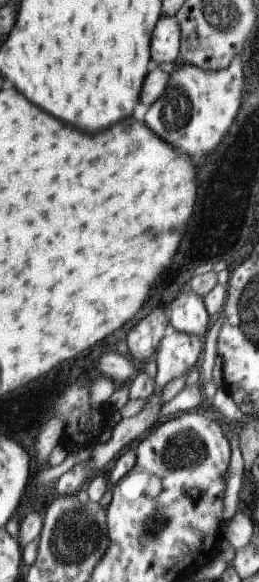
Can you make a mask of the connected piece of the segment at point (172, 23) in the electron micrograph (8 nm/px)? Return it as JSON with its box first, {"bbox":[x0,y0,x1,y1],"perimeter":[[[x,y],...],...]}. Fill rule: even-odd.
{"bbox":[151,16,181,64],"perimeter":[[[162,16],[156,22],[151,37],[151,61],[152,64],[176,62],[179,59],[179,47],[181,44],[181,31],[178,19],[175,16]]]}

